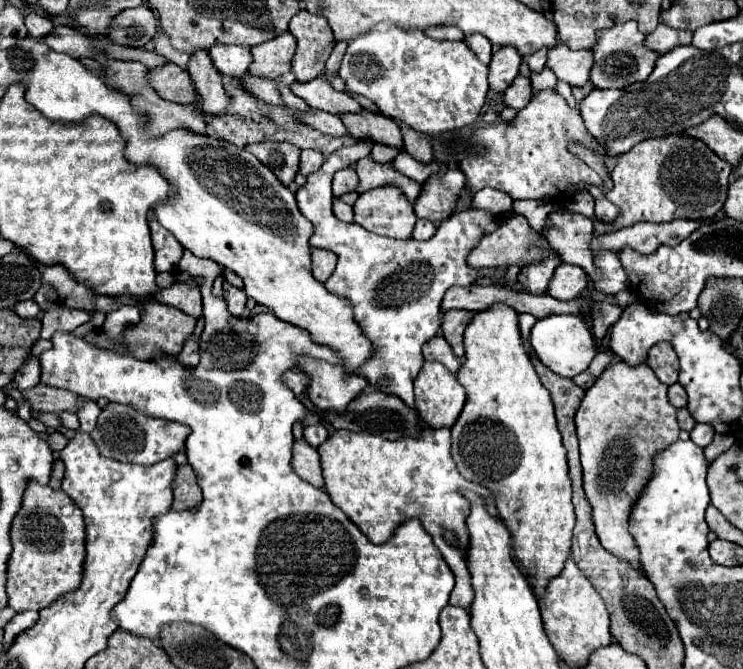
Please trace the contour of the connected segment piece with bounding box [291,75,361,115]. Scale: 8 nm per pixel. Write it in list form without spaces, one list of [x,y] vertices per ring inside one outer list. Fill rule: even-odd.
[[[323,75],[311,79],[311,81],[305,81],[305,83],[299,83],[295,81],[291,85],[291,91],[301,97],[307,105],[311,107],[317,107],[317,109],[323,109],[327,113],[333,113],[333,115],[339,115],[339,113],[355,113],[355,111],[361,111],[361,105],[349,97],[347,93],[339,93],[335,91]]]

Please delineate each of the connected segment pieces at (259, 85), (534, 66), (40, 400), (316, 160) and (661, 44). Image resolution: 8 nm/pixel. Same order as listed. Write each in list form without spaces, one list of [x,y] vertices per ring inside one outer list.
[[[243,75],[243,89],[255,97],[259,97],[261,101],[269,103],[269,105],[283,105],[281,93],[277,89],[277,81],[275,79],[267,79],[267,77],[253,77],[253,75]]]
[[[541,47],[539,51],[535,51],[533,55],[527,57],[529,69],[531,69],[531,71],[543,71],[543,67],[545,67],[545,59],[547,59],[547,47]]]
[[[39,383],[31,389],[25,389],[23,397],[33,411],[43,411],[43,413],[77,411],[77,393],[71,393],[67,389],[57,389]]]
[[[305,149],[301,151],[301,165],[299,165],[299,173],[301,175],[309,175],[309,173],[315,173],[321,165],[323,165],[325,157],[321,151],[313,151],[313,149]]]
[[[661,23],[653,33],[645,37],[645,45],[657,53],[667,53],[675,45],[689,45],[689,43],[691,43],[691,31],[673,29],[665,23]]]

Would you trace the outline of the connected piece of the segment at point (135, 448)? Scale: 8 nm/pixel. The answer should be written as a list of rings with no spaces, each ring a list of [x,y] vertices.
[[[109,403],[99,419],[97,427],[91,431],[91,439],[99,447],[99,453],[103,457],[123,461],[123,463],[139,463],[139,465],[153,465],[163,459],[169,459],[177,451],[185,447],[185,439],[189,437],[191,429],[183,423],[171,423],[167,419],[155,419],[151,415],[139,413],[131,405],[121,403]]]

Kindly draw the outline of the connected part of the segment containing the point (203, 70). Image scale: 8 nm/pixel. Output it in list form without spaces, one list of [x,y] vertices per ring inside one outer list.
[[[199,49],[191,55],[187,63],[187,73],[191,75],[195,89],[201,97],[201,101],[195,103],[205,113],[219,115],[229,105],[229,97],[223,89],[223,75],[215,69],[209,53],[205,49]]]

